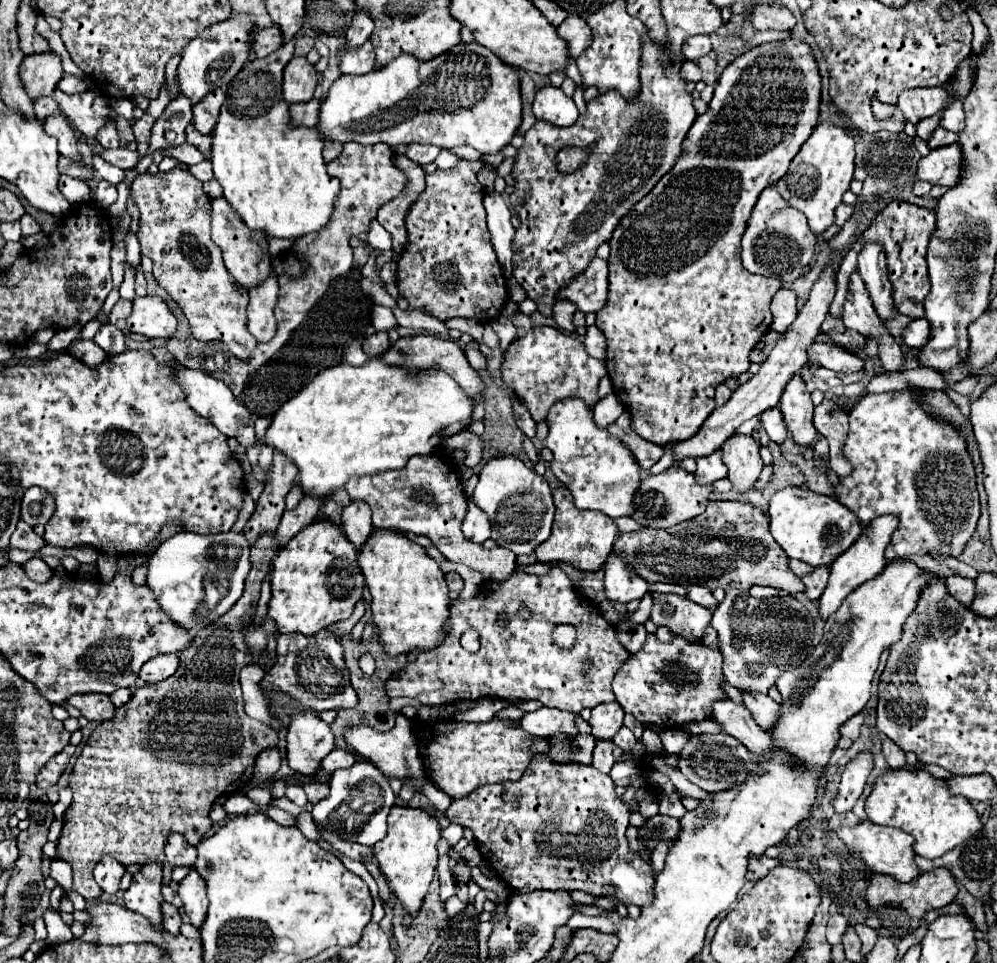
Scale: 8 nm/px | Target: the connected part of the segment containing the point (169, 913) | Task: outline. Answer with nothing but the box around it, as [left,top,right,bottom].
[162,902,182,936]

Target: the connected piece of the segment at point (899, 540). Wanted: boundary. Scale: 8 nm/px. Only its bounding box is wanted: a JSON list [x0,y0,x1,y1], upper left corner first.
[836,390,980,558]

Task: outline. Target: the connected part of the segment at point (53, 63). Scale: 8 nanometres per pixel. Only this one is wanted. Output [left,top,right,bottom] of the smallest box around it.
[20,52,64,100]

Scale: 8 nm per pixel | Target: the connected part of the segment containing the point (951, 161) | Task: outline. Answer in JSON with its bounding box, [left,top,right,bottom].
[914,144,958,186]

